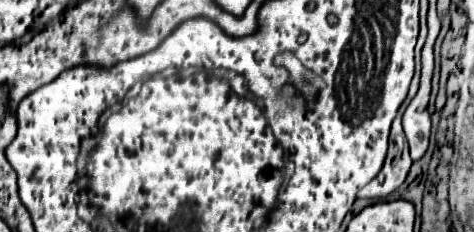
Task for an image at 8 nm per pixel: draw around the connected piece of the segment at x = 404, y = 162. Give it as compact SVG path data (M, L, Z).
M389 148L387 162L383 170L373 178L361 192L359 198L385 198L395 192L407 178L413 160L409 158L409 148Z

